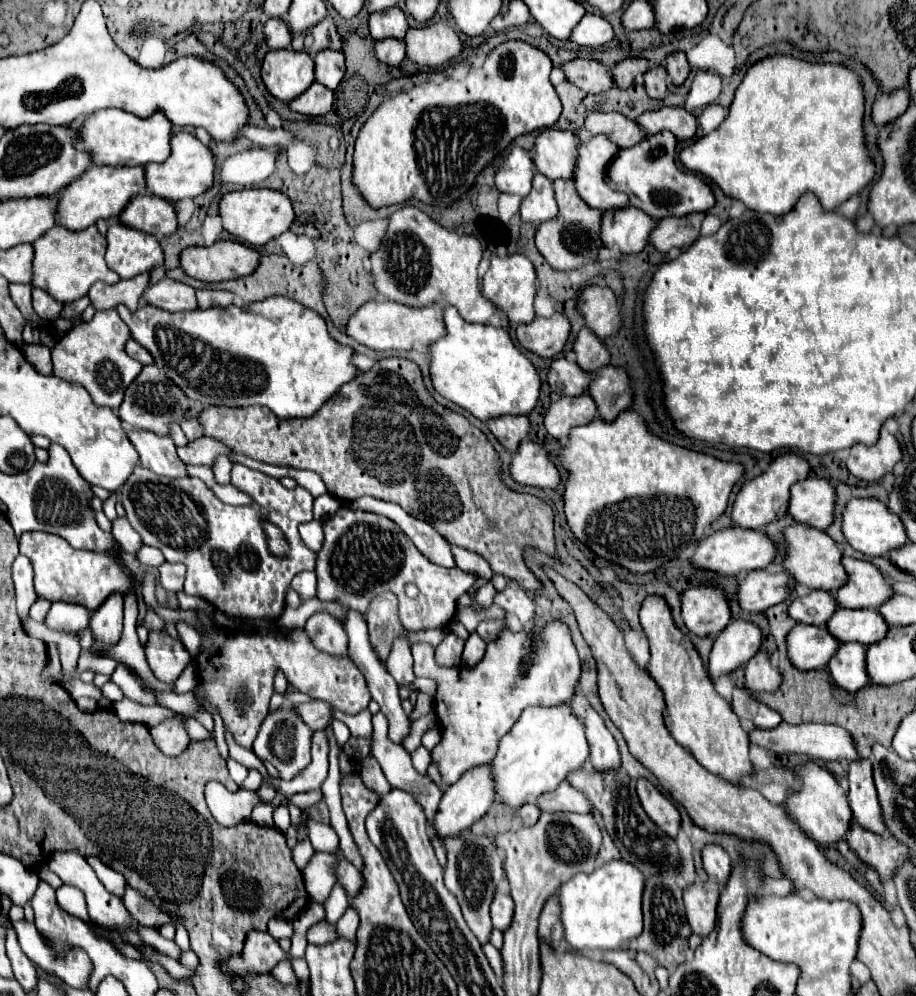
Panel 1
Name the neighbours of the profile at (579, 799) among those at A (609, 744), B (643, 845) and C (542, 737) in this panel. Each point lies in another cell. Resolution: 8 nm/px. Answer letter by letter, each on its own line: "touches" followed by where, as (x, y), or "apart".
A: apart
B: touches (580, 791)
C: touches (549, 791)

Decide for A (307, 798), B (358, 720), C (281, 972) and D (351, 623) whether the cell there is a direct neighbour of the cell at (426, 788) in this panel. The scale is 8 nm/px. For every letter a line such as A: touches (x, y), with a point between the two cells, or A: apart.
A: apart
B: touches (373, 725)
C: apart
D: touches (387, 729)

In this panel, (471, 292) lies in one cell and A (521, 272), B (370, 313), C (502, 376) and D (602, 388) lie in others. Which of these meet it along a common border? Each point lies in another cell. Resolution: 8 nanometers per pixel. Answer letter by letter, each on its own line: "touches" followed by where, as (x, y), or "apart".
A: touches (486, 297)
B: touches (410, 305)
C: touches (463, 317)
D: apart

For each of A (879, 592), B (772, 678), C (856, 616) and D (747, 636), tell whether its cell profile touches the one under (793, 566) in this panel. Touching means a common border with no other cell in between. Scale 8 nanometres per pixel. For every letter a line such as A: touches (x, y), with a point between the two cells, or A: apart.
A: touches (845, 571)
B: apart
C: apart
D: apart

